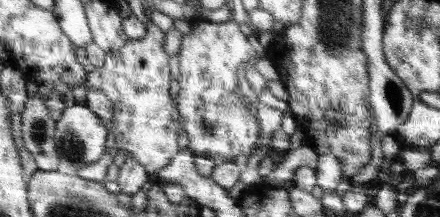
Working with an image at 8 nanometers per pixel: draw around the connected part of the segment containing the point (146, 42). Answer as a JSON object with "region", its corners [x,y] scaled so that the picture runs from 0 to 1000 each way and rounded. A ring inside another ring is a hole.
{"region":[[[336,74],[336,129],[332,129],[327,175],[295,184],[268,240],[243,244],[236,295],[227,313],[216,313],[200,341],[193,401],[200,410],[227,410],[257,479],[257,548],[250,608],[259,618],[264,668],[273,696],[295,728],[311,737],[330,783],[355,802],[370,779],[405,700],[400,627],[409,590],[409,539],[405,535],[405,470],[391,470],[382,415],[386,415],[386,313],[382,313],[382,249],[373,194],[377,157],[355,129]]]}

